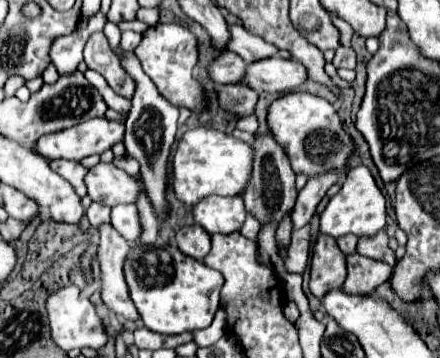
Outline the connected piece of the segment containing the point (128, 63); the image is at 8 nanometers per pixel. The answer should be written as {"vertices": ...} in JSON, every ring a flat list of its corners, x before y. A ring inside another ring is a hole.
{"vertices":[[120,46,114,50,114,54,118,56,120,64,124,66,124,70,132,76,132,80,136,82,136,92,132,96,132,108,130,114,126,118,126,134,124,134,124,146,126,152,136,158,140,162,140,180,142,180,142,188,144,194,148,196,154,214,158,216,158,220,166,220,170,214,170,204,166,200,166,190,168,190,168,156,172,150,172,144,176,140,176,120,178,120,178,108,174,108,172,104,164,102,164,98,160,96,160,92,156,90,154,82,144,74,140,60,136,58,134,52,126,52]]}

